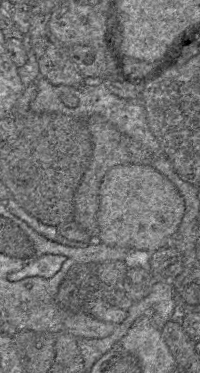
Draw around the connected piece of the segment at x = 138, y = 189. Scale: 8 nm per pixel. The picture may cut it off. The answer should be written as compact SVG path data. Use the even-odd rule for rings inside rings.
M118 165L110 169L101 182L95 240L109 246L155 252L172 242L184 213L182 195L152 165Z

